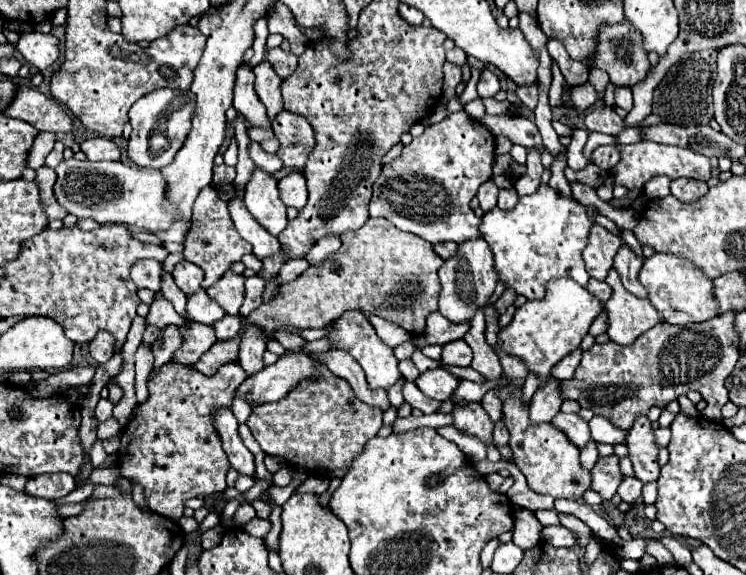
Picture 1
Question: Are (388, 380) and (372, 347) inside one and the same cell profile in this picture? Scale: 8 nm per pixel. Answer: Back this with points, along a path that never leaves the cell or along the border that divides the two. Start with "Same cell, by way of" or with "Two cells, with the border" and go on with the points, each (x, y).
Same cell, by way of (379, 363)

